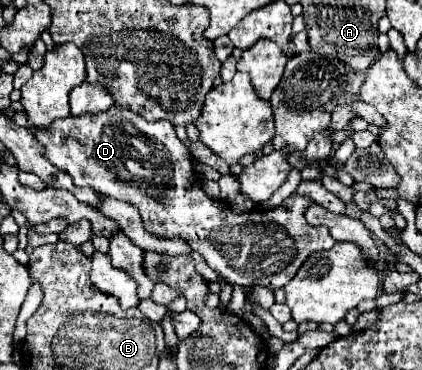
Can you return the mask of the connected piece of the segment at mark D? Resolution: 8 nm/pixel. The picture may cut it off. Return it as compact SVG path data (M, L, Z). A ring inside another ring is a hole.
M111 107L107 113L57 119L49 125L49 129L33 131L33 137L45 147L45 157L55 167L67 171L77 187L93 187L101 195L131 203L139 209L143 225L151 235L159 239L183 239L193 251L201 253L207 265L221 277L225 277L225 281L231 285L261 285L275 291L277 287L285 287L285 283L293 279L293 275L311 253L335 245L327 227L311 227L305 221L305 209L311 201L309 197L291 195L277 209L255 209L245 213L233 211L225 201L207 197L207 193L199 185L201 179L193 169L193 157L189 149L177 139L173 123L147 123L141 115L135 115L129 109Z

